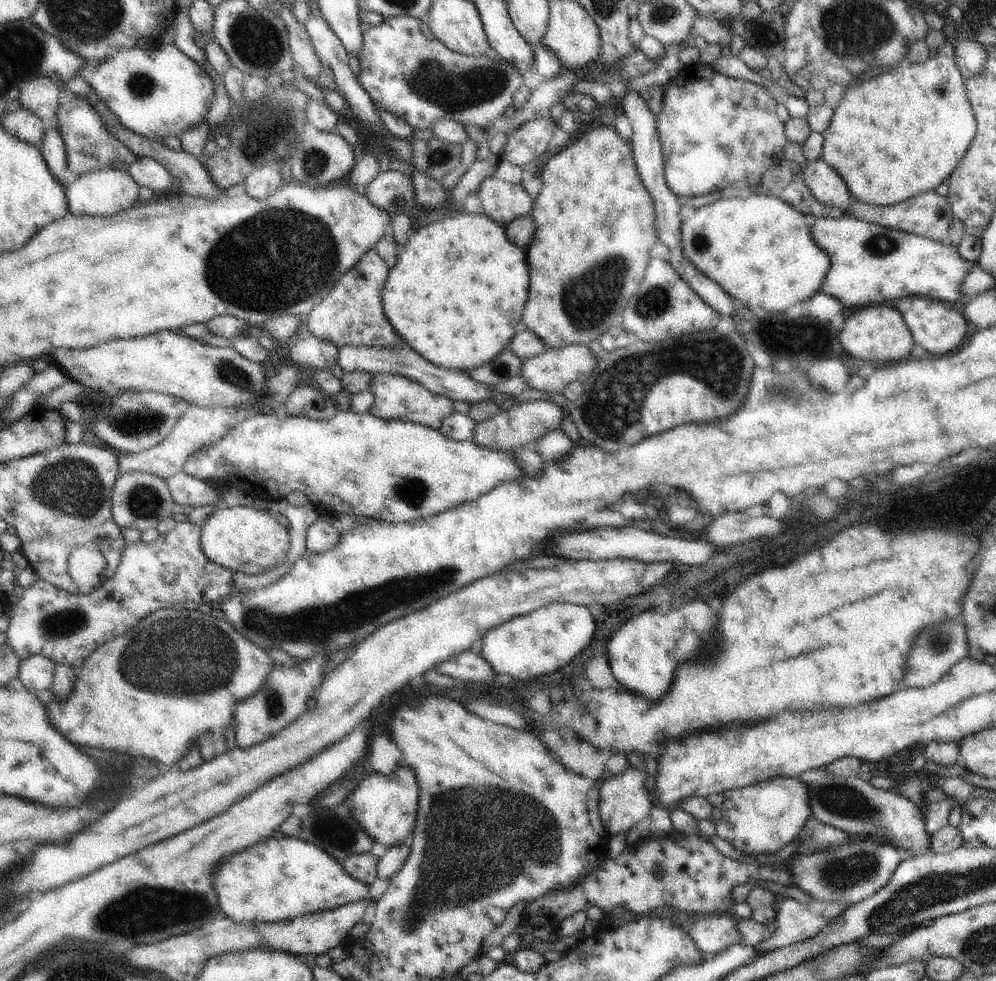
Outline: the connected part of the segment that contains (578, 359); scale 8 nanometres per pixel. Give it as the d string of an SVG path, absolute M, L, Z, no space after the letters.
M564 346L564 348L558 348L558 350L548 349L538 356L524 360L520 376L527 382L529 388L549 394L563 393L566 386L572 382L586 383L599 362L600 359L596 358L586 346Z

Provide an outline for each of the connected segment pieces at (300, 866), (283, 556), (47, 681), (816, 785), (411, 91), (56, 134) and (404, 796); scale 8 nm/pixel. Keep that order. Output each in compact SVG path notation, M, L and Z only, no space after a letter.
M303 839L266 840L224 862L216 872L221 915L242 922L281 922L304 914L336 910L352 900L374 900L368 884L354 880L330 854Z
M219 506L205 521L201 536L202 552L208 560L232 570L232 573L265 576L268 571L283 567L291 548L289 532L271 512L248 506Z
M34 655L21 660L18 678L28 691L50 690L54 672L56 672L56 666L50 658Z
M804 772L799 780L808 788L811 816L818 822L840 828L850 834L876 836L881 842L890 842L898 849L903 848L910 856L930 853L932 835L926 830L924 812L912 800L896 792L874 788L872 784L858 777L846 778L824 774L817 782L810 782L810 772Z
M384 17L382 24L370 28L363 36L364 44L357 56L360 62L357 82L370 96L373 104L406 120L412 129L432 129L432 124L438 122L438 118L450 118L464 126L470 124L482 129L490 128L513 106L514 95L524 86L524 76L504 58L496 57L492 60L487 54L467 56L454 52L435 38L427 24L418 18Z
M60 126L45 132L44 143L40 148L44 161L48 166L48 170L60 184L65 188L64 174L68 168L68 154L66 153L66 146L64 145L64 138Z
M400 766L390 776L368 774L352 792L352 816L360 822L375 843L386 848L399 846L410 839L418 811L418 780L412 768Z

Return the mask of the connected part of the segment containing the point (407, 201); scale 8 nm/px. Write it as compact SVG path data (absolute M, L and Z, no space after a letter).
M398 170L379 174L363 190L371 204L392 214L405 214L414 208L416 192L410 175Z

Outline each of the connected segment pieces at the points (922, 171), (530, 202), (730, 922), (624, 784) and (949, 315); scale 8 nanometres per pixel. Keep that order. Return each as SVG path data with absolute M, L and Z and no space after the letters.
M948 42L938 50L936 58L928 58L922 64L900 66L864 82L856 90L849 87L823 133L821 158L838 172L856 201L873 206L893 206L914 196L936 191L942 182L948 180L974 140L976 126L964 76L955 62L955 47Z
M495 177L486 178L478 194L483 213L504 228L512 220L530 215L535 202L522 184L512 184Z
M707 914L699 915L692 923L688 934L692 936L697 950L707 956L720 954L732 944L743 941L738 932L738 921L735 915Z
M626 770L624 776L620 778L608 778L604 780L604 784L600 786L600 798L598 798L598 814L602 818L602 825L608 830L611 837L618 836L622 832L629 832L633 829L637 822L648 817L653 810L650 794L644 788L646 784L646 774L638 772L638 770Z
M914 296L910 309L902 313L904 323L913 335L913 342L924 346L930 354L950 354L960 348L968 334L968 322L958 310L944 308L941 301L928 296Z

